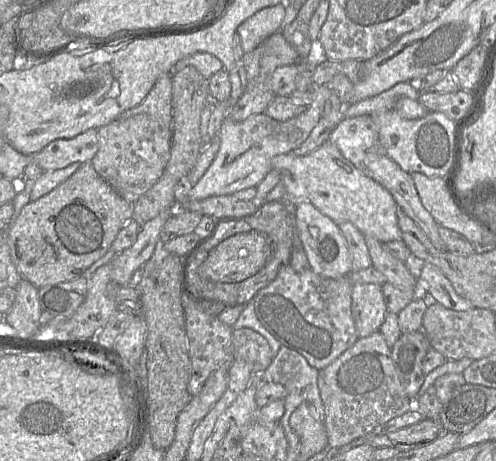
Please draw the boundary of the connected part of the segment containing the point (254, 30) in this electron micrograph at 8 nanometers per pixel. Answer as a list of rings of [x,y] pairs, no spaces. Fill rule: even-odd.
[[[286,4],[263,8],[237,28],[236,33],[240,36],[245,53],[254,50],[270,35],[280,31],[285,10]]]

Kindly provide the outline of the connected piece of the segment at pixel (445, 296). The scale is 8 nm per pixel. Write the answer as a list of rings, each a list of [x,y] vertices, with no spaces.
[[[424,262],[417,280],[422,288],[444,307],[457,311],[473,308],[470,301],[457,294],[451,282],[437,266]]]

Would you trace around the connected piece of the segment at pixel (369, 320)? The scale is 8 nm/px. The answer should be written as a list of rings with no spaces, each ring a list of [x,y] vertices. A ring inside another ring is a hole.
[[[352,284],[351,312],[359,338],[367,337],[378,331],[388,312],[381,285]]]

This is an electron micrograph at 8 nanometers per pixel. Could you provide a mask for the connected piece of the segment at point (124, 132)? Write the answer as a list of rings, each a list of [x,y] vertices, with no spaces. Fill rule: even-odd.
[[[147,114],[116,119],[98,131],[98,151],[91,160],[96,172],[124,199],[134,203],[162,176],[170,159],[172,130]]]

